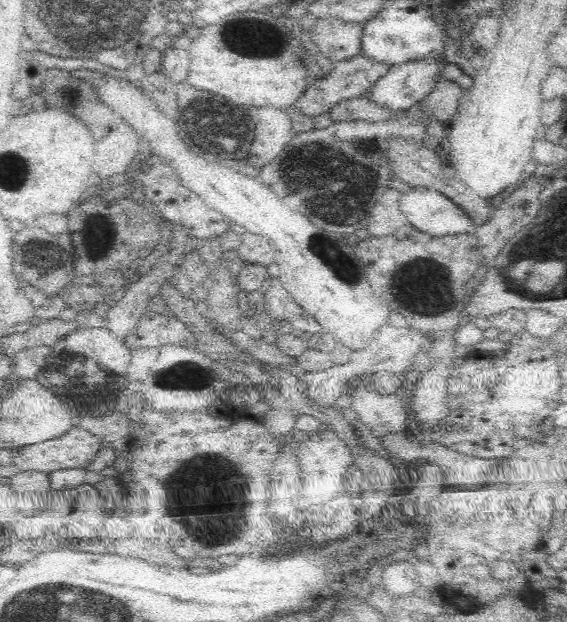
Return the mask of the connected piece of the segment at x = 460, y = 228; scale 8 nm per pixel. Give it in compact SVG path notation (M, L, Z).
M425 186L415 187L403 192L398 199L400 212L407 218L408 225L415 231L428 237L443 237L472 231L470 219L463 213L461 205L445 197L443 194Z

